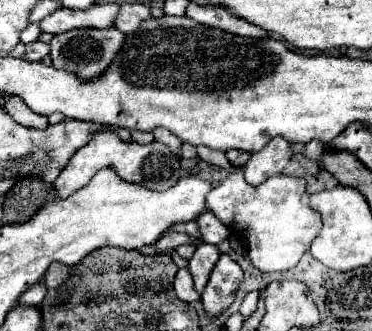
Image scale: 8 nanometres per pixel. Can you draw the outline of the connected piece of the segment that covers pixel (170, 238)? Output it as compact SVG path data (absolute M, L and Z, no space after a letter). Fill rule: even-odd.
M168 231L164 237L160 237L160 241L156 241L154 243L154 247L158 249L158 253L170 253L170 251L174 251L178 245L184 245L184 243L200 243L200 241L196 241L196 239L192 239L192 237L188 237L188 235L184 235L184 233L176 233L176 231Z

